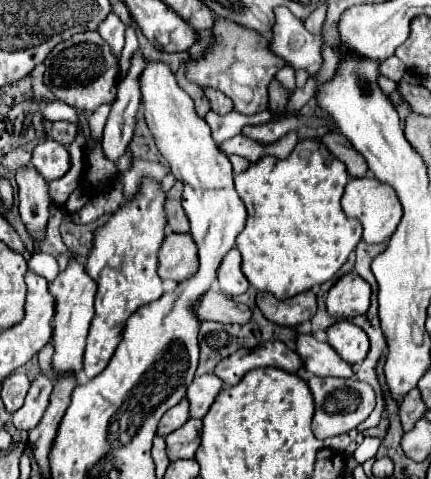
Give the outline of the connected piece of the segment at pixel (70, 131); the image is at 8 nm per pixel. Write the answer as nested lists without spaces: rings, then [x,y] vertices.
[[[46,122],[46,132],[48,132],[48,136],[52,134],[54,140],[68,146],[76,136],[76,126],[70,122],[52,122],[52,124]]]

